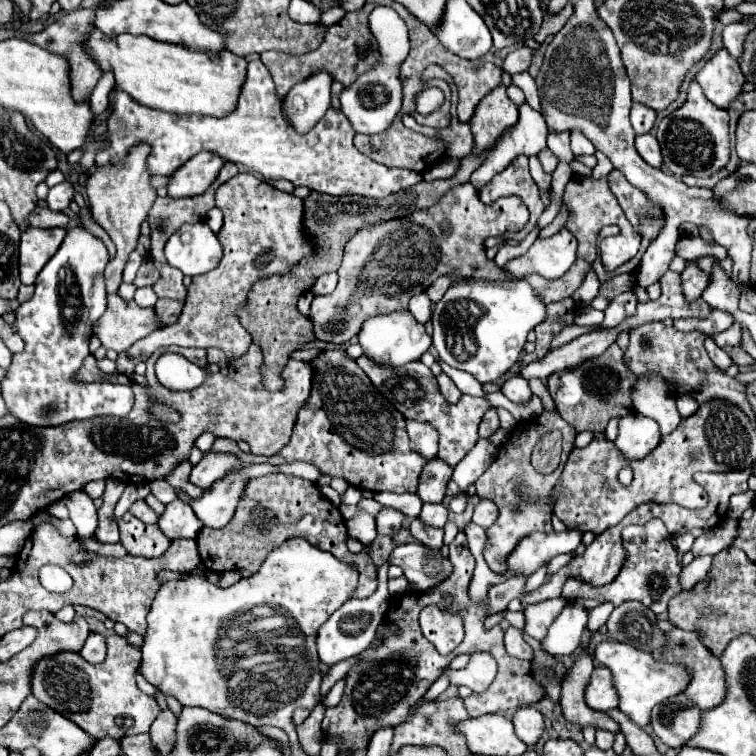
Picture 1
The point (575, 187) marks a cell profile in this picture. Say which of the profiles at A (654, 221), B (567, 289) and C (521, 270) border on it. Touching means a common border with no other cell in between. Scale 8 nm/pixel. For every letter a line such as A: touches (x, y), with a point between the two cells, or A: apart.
A: touches (615, 199)
B: touches (585, 260)
C: touches (575, 239)

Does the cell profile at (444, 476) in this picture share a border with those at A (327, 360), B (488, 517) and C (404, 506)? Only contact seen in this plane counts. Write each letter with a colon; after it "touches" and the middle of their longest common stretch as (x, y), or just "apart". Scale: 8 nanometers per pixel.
A: touches (419, 476)
B: apart
C: touches (420, 498)

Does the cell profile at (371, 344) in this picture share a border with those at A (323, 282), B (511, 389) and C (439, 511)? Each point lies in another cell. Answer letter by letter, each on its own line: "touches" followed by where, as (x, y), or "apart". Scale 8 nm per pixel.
A: apart
B: apart
C: apart

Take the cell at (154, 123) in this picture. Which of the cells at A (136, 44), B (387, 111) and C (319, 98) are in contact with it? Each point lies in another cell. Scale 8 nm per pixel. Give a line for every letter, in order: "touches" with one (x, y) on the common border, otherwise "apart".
A: touches (187, 114)
B: touches (349, 120)
C: touches (293, 125)

